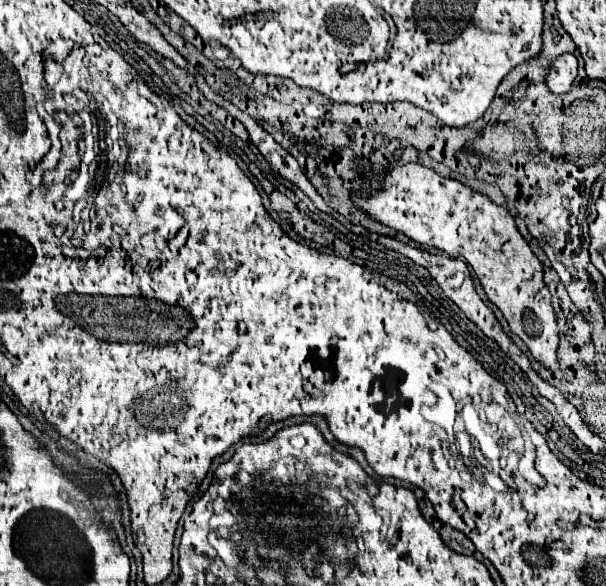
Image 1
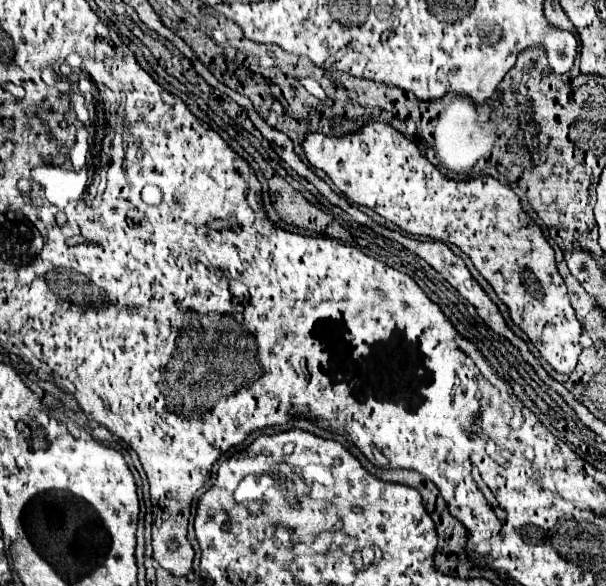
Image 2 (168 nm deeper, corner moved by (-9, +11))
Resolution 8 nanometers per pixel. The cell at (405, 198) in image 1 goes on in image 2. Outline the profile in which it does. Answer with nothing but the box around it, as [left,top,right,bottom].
[300,122,582,374]

